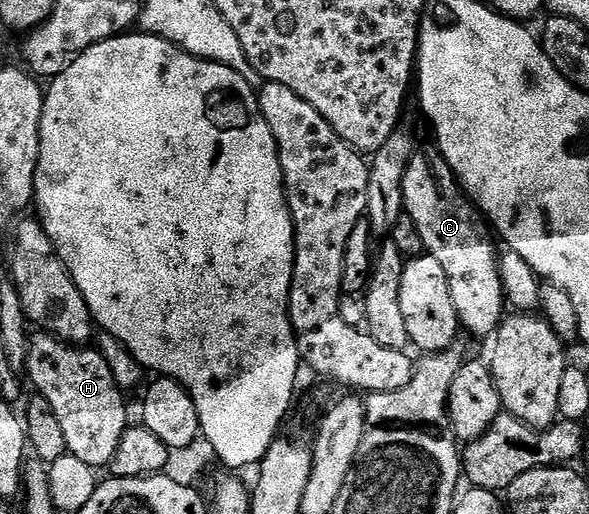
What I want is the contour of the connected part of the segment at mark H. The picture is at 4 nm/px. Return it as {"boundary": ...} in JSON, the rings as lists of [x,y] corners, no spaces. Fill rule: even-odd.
{"boundary":[[[35,333],[30,336],[25,375],[42,395],[49,408],[55,407],[53,418],[61,421],[65,432],[67,454],[85,461],[96,469],[106,468],[121,445],[121,437],[129,426],[127,403],[123,400],[121,384],[113,379],[109,364],[99,350],[87,345],[62,342],[54,335]]]}

